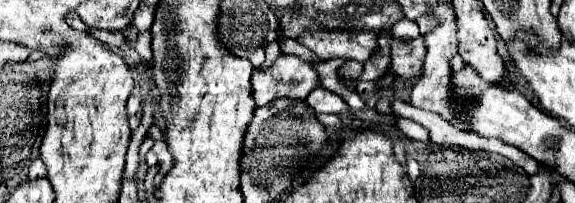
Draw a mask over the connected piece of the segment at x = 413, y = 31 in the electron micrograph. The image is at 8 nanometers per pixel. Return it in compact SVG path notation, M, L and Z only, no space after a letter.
M401 18L393 28L391 28L391 36L397 38L399 42L407 42L407 40L413 40L413 38L419 38L419 28L413 20L407 20L407 18Z

